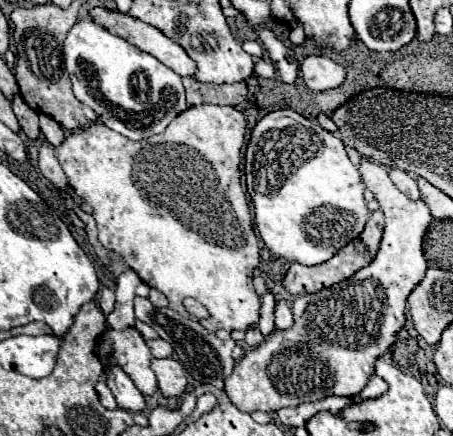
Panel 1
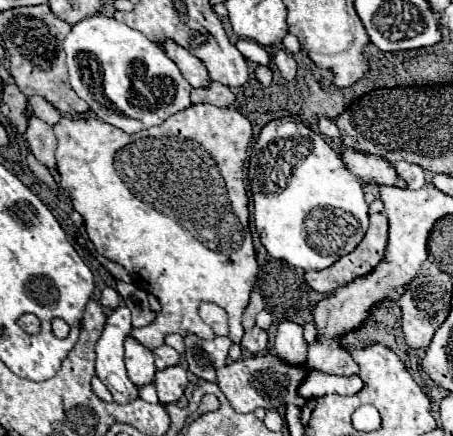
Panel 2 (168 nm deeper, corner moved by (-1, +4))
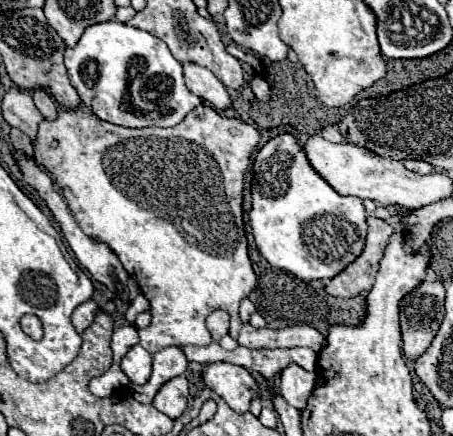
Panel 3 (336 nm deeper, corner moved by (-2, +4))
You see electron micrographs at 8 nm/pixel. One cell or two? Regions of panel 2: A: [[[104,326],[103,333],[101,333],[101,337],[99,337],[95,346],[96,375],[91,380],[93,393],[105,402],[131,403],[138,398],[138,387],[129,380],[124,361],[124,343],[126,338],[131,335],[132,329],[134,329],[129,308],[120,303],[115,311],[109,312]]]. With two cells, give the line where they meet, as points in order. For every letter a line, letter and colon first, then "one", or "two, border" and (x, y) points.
A: two, border (96, 375), (106, 388), (113, 400)

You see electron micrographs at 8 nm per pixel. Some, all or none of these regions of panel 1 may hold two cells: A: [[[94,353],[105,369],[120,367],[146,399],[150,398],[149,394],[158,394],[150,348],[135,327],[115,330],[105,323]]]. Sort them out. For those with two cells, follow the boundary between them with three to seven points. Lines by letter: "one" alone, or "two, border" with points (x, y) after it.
A: one

